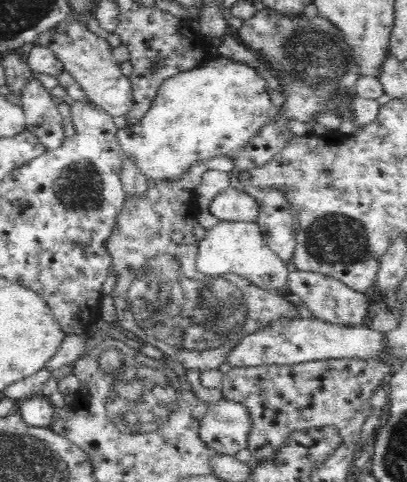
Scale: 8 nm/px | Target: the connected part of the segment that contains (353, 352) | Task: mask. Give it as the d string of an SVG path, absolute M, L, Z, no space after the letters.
M283 316L244 335L224 356L223 369L295 365L321 359L375 359L383 357L384 334L367 326L345 327L313 317Z

